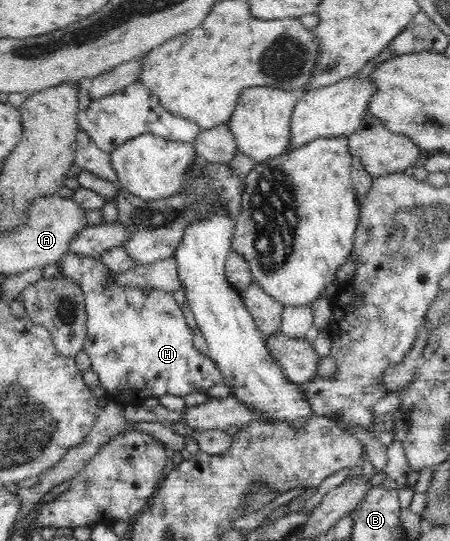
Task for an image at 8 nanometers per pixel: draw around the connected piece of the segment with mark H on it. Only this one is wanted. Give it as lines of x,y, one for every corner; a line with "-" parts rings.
67,254
59,263
63,272
57,278
77,282
83,290
88,325
83,350
91,360
90,369
98,374
99,386
106,389
108,400
121,406
142,406
149,398
159,399
167,394
185,398
191,392
207,393
215,383
222,382
222,374
213,359
193,345
194,332
187,325
173,293
149,287
120,288
114,280
102,278
105,271
99,259
83,254

